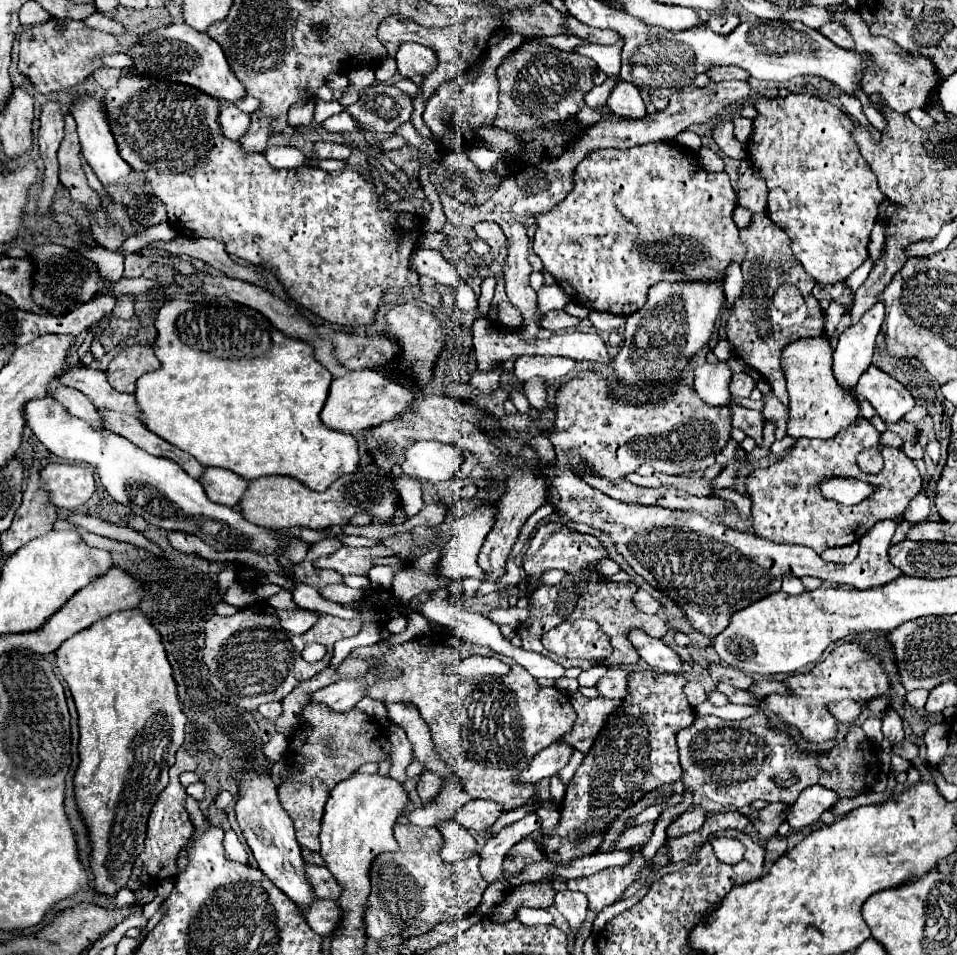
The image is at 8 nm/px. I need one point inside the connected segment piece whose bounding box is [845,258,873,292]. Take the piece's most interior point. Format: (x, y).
(858, 277)

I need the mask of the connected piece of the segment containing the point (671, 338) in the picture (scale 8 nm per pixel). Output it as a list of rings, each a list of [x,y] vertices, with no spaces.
[[[691,280],[691,282],[657,282],[655,286],[649,288],[647,302],[643,310],[637,310],[627,316],[625,332],[623,332],[623,348],[619,356],[611,362],[615,368],[615,374],[625,382],[625,384],[671,384],[679,378],[679,372],[685,368],[685,364],[711,340],[715,320],[719,316],[721,304],[725,300],[723,294],[723,280]]]

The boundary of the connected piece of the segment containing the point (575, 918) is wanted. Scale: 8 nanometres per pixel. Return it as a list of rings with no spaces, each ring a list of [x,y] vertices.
[[[571,890],[557,892],[555,908],[569,920],[571,928],[575,932],[579,932],[579,928],[585,920],[585,914],[587,914],[587,896],[581,892],[571,892]]]

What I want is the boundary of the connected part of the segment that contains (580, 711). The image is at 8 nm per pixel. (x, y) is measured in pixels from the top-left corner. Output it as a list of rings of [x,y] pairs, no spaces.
[[[575,692],[571,696],[571,706],[577,714],[573,728],[563,734],[557,742],[563,742],[583,754],[587,754],[587,750],[591,748],[595,736],[599,734],[599,730],[603,728],[603,722],[607,718],[607,714],[619,706],[619,700],[607,700],[607,698],[585,698],[579,692]]]

